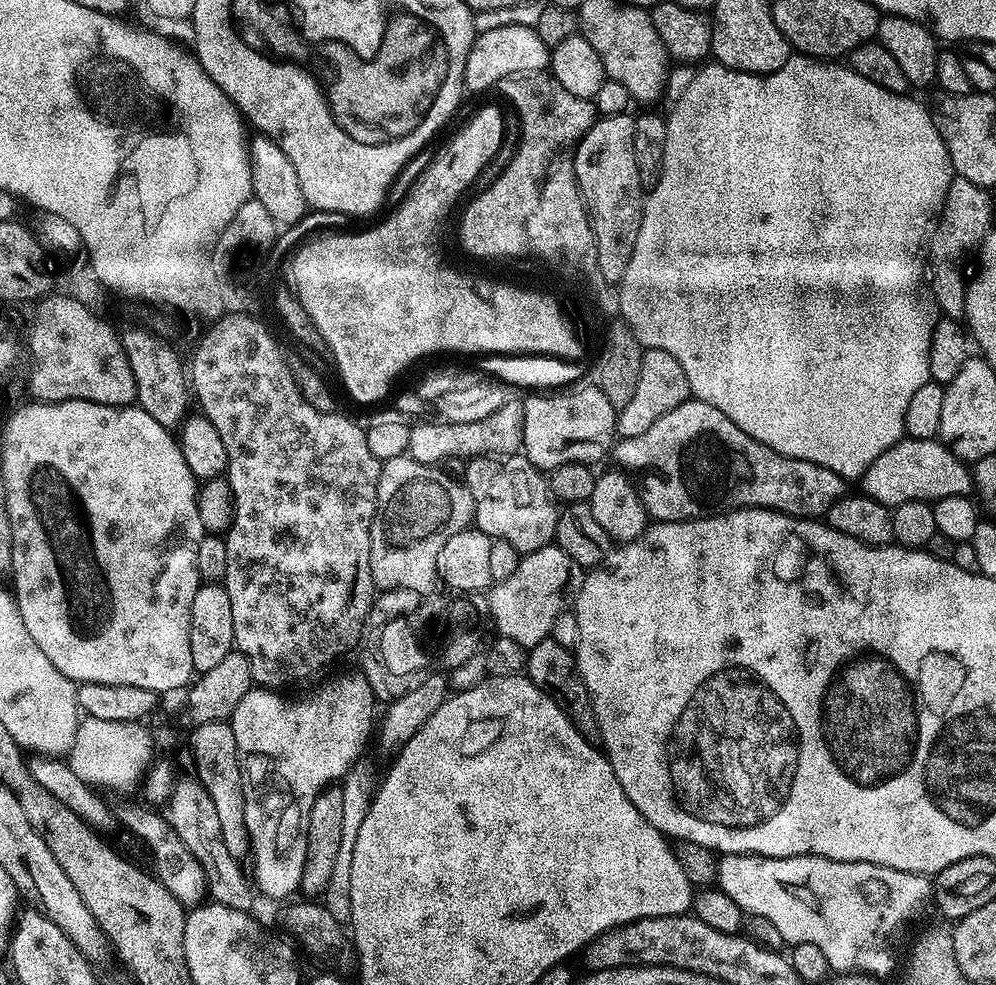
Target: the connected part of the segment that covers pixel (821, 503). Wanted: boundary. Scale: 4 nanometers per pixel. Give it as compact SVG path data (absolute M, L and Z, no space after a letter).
M690 398L686 402L679 404L674 410L662 414L662 418L655 420L650 426L650 430L646 430L646 434L638 434L634 438L626 440L617 439L614 444L615 456L617 462L620 463L617 465L621 469L627 470L632 474L640 472L640 480L638 476L640 497L644 503L644 508L648 511L649 517L656 522L663 522L665 520L698 520L701 516L719 514L725 510L734 508L769 508L771 512L785 512L788 516L824 518L827 517L833 502L839 500L846 492L846 482L841 476L834 474L832 470L826 470L826 466L818 466L814 462L795 460L789 456L778 454L770 446L766 446L762 442L750 438L750 434L746 434L738 426L734 426L734 422L730 422L730 418L726 418L726 414L722 414L722 410L714 410L714 406L710 406L706 402L695 398Z

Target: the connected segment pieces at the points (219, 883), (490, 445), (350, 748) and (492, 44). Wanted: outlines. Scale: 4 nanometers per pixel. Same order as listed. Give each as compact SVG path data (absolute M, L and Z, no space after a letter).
M196 778L180 781L177 779L166 806L169 808L168 812L166 811L169 826L177 832L186 849L201 864L207 884L207 895L217 904L228 906L238 912L251 913L253 885L245 869L244 872L240 869L241 861L232 857L230 851L226 850L216 806L200 781Z
M505 399L504 404L498 410L476 422L443 422L440 424L426 424L416 422L410 430L410 446L407 455L413 456L418 462L439 465L440 460L448 460L451 456L500 456L507 458L515 456L523 449L524 431L523 399Z
M361 674L340 676L325 688L318 689L309 700L287 700L284 696L287 695L254 686L246 698L238 702L230 721L237 742L244 787L245 828L252 858L250 876L259 895L261 892L281 902L300 892L302 866L306 866L306 830L310 826L310 809L314 806L314 798L318 798L321 789L329 784L343 781L352 765L363 757L360 755L368 744L372 719L378 708L377 698L366 677Z
M511 24L498 30L479 33L473 40L464 67L464 87L469 93L484 92L487 88L495 89L500 80L510 78L510 74L542 72L549 64L550 49L546 42L542 42L542 38L538 38L535 28Z

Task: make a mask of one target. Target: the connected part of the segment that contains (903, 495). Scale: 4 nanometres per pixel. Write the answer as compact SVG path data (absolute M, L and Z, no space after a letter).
M939 439L900 440L865 470L863 484L863 495L873 496L878 503L891 509L897 508L902 502L935 502L951 496L971 497L974 492L971 467L959 460Z

